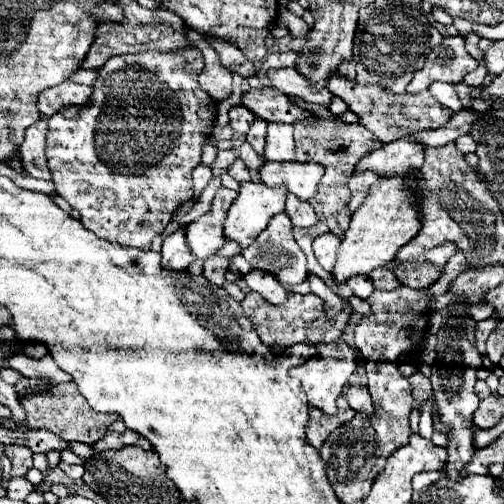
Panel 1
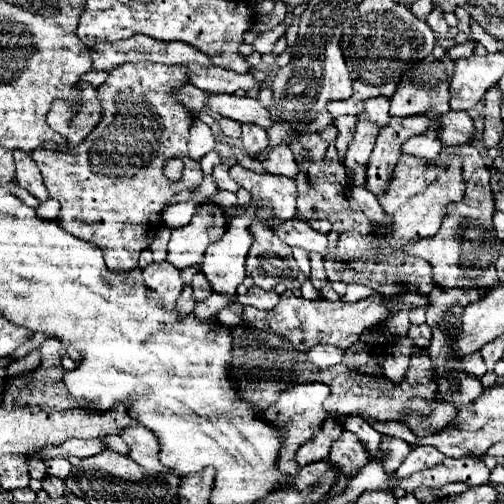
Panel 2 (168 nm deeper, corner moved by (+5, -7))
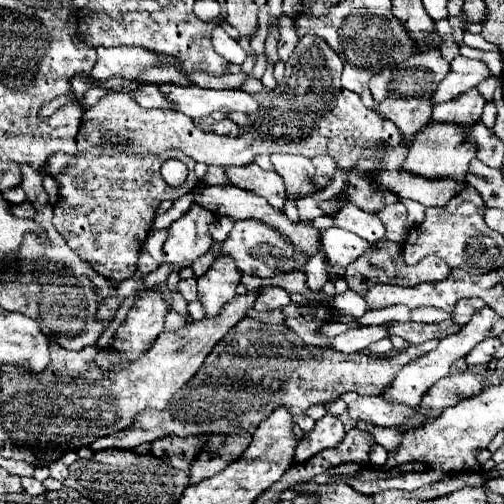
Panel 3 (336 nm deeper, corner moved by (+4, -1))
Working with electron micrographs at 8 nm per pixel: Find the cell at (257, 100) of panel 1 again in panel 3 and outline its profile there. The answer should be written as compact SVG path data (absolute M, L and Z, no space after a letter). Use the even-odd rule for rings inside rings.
M161 84L161 94L169 100L171 110L187 114L191 120L205 118L213 112L229 114L233 110L253 114L259 104L243 90L203 90L197 86L175 86Z

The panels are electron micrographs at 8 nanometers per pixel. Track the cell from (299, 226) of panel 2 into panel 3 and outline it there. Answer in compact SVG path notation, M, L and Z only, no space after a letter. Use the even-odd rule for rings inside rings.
M327 228L321 232L321 244L325 254L329 256L329 262L333 266L349 266L359 256L363 256L367 250L371 250L371 242L359 238L353 232L347 232L343 228Z

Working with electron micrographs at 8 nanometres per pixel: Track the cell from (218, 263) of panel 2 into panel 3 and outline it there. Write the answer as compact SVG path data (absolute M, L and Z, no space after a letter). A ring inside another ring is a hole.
M221 256L205 276L199 278L199 302L205 308L207 318L221 314L223 306L235 296L241 272L231 258Z

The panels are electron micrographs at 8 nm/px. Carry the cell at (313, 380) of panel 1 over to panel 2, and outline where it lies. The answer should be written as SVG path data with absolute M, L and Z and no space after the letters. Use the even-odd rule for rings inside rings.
M304 382L304 384L294 384L290 388L286 388L278 402L274 406L270 406L264 416L266 420L270 420L272 424L278 424L278 426L284 426L288 430L288 438L286 438L286 444L282 446L282 452L280 452L280 460L278 460L278 466L284 474L298 474L298 464L292 462L294 460L294 454L296 450L306 444L310 438L314 438L320 428L322 428L322 422L326 418L326 410L322 408L324 400L330 396L330 386L328 384L322 384L322 382Z

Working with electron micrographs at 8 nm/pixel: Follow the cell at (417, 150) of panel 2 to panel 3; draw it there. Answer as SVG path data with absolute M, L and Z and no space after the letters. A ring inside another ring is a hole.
M477 88L463 92L459 98L451 102L437 104L433 108L431 120L443 120L443 122L457 122L463 126L469 126L471 122L481 118L481 110L485 106L485 98L479 94Z

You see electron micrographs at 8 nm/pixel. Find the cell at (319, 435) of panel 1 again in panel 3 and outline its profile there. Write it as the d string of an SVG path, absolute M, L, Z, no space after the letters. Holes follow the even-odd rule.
M329 414L323 416L321 420L315 422L315 428L295 448L295 464L305 462L307 458L319 454L325 448L337 446L343 440L343 436L345 436L343 422Z

